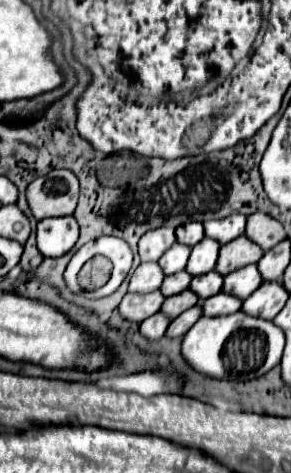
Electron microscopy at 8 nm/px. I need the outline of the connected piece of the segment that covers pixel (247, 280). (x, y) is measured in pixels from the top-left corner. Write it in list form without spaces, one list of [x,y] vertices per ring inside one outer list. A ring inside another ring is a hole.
[[[249,264],[237,272],[231,272],[225,276],[223,292],[231,292],[231,296],[239,296],[241,300],[249,298],[251,292],[255,292],[261,286],[261,274],[255,264]]]

